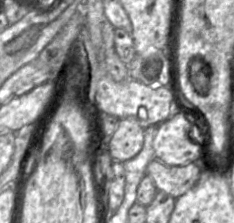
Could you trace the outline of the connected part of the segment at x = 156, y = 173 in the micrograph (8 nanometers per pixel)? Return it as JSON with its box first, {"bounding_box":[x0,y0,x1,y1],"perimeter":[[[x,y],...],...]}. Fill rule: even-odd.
{"bounding_box":[146,158,201,199],"perimeter":[[[153,158],[146,169],[158,191],[164,191],[175,199],[191,190],[198,182],[201,168],[198,163],[185,166],[169,166],[159,158]]]}

